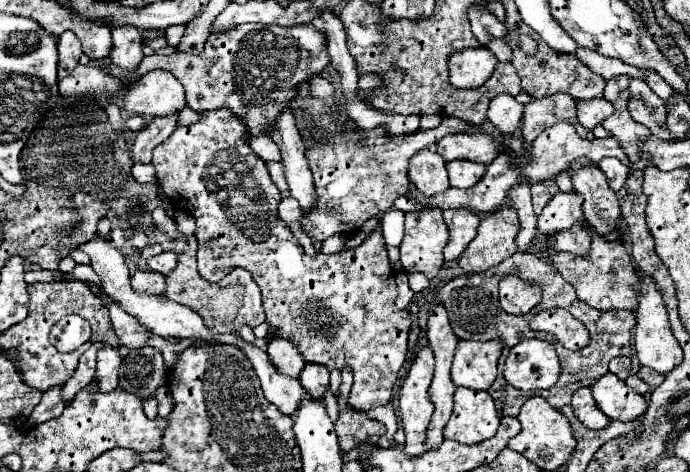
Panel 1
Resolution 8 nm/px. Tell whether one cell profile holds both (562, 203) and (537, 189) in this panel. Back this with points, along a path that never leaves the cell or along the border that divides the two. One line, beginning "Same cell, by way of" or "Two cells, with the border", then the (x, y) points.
Two cells, with the border (537, 215), (540, 215), (542, 213), (544, 206), (548, 204), (551, 196)

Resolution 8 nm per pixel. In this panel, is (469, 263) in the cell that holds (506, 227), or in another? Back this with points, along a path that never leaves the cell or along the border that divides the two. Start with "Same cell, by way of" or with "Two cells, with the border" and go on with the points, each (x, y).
Same cell, by way of (484, 240)

